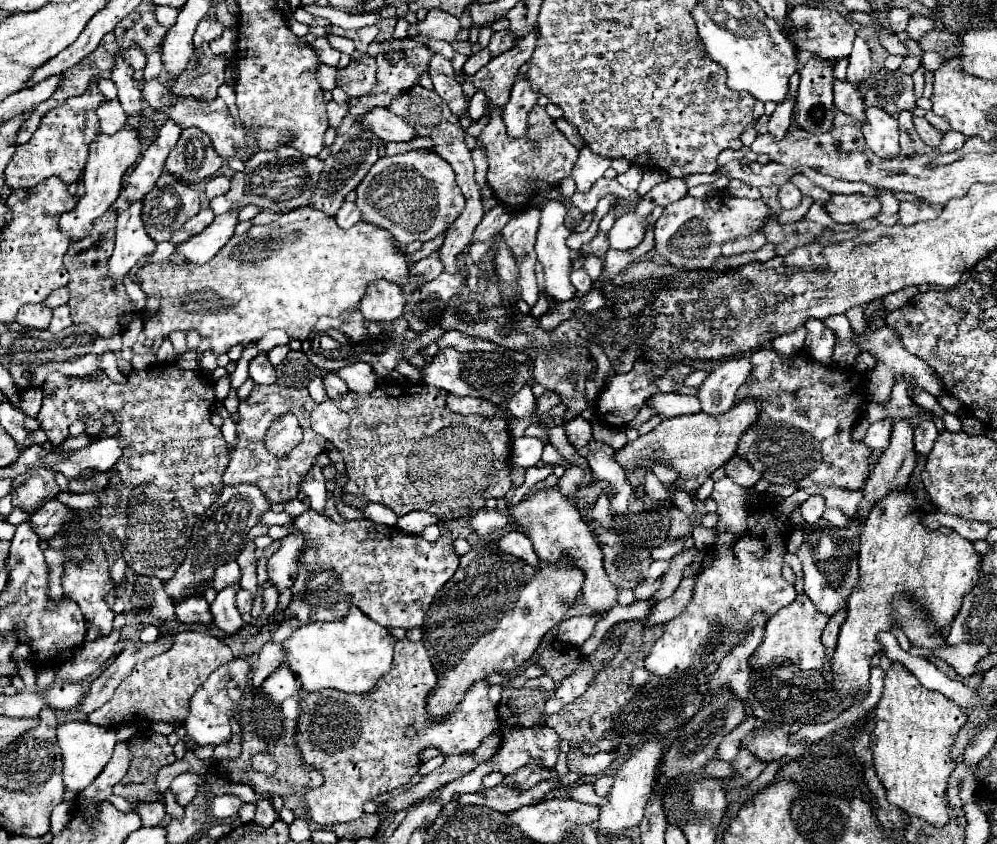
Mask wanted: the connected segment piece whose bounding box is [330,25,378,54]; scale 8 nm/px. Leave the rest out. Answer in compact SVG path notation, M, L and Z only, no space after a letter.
M332 25L332 27L330 27L330 33L350 37L350 39L354 41L356 49L361 54L367 54L370 41L374 41L378 34L378 27L372 25L372 27L362 27L362 29L358 29L358 31L342 31L340 27L334 27L334 25Z

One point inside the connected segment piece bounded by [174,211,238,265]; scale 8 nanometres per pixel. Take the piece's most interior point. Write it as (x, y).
(201, 248)

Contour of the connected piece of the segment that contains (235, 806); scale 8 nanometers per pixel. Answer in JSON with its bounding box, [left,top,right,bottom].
[208,795,242,819]

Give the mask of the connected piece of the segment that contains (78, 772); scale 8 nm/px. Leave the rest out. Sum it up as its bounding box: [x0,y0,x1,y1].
[58,721,116,791]

